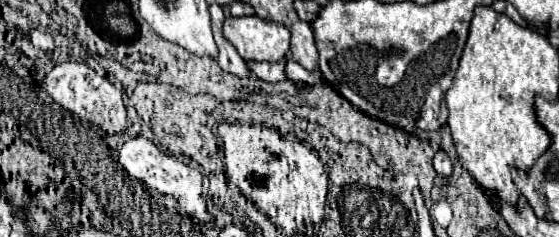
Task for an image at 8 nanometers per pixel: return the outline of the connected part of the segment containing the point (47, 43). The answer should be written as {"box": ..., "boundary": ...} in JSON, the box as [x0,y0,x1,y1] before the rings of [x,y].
{"box":[29,29,55,51],"boundary":[[[31,29],[31,33],[29,33],[29,39],[31,39],[31,43],[33,43],[33,47],[37,47],[37,49],[41,49],[41,51],[53,51],[53,47],[55,47],[55,43],[53,43],[53,37],[49,35],[49,33],[43,33],[43,31],[39,31],[39,29]]]}

